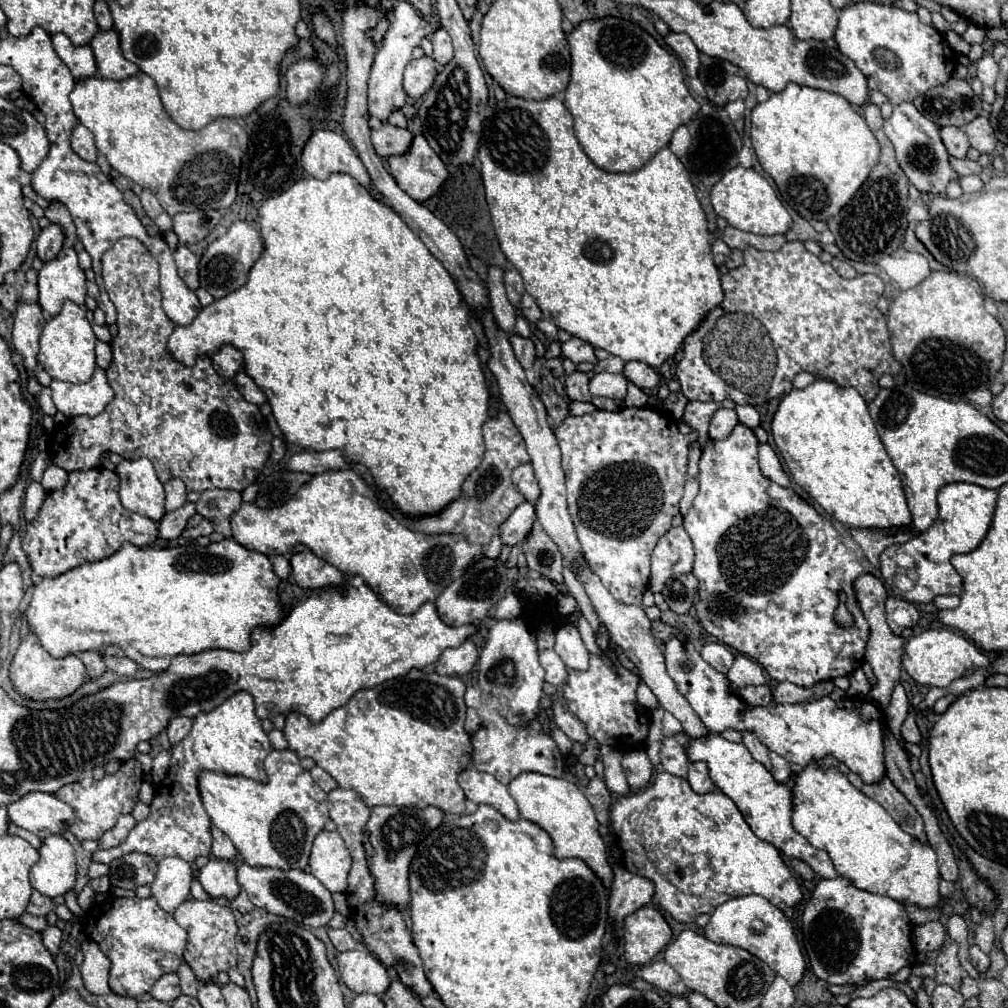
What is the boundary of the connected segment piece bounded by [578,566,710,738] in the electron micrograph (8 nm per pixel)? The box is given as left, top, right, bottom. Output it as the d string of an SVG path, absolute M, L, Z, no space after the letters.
M586 566L586 568L580 568L578 570L578 578L584 582L584 588L586 588L586 594L590 596L592 600L592 606L596 608L600 620L606 624L612 640L622 648L622 652L636 664L636 668L640 670L640 678L642 682L654 692L654 696L658 698L660 706L664 710L668 710L670 714L676 716L676 720L682 724L684 732L690 736L690 738L704 738L708 736L710 732L706 730L706 726L702 726L702 722L698 722L698 716L694 714L694 710L690 710L690 704L686 702L686 698L682 698L682 694L678 694L678 688L674 686L674 680L666 674L666 664L664 664L664 658L662 658L662 646L660 642L652 636L650 632L650 620L646 618L644 614L644 608L640 606L626 606L626 604L620 604L616 602L608 590L602 586L600 578Z

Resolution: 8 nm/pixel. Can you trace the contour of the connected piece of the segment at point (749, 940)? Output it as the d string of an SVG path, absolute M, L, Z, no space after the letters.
M756 894L732 898L720 904L712 912L710 922L704 928L704 936L716 944L730 944L748 950L750 954L766 962L778 976L786 978L790 986L796 986L802 980L807 968L804 954L795 933L792 932L792 922L784 916L784 912L780 912L766 898Z

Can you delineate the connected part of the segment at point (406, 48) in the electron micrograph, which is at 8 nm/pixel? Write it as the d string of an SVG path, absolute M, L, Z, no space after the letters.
M398 2L390 18L390 28L384 36L382 46L376 50L374 64L372 64L372 74L368 82L368 114L370 116L378 118L380 122L388 122L388 116L394 110L400 110L404 106L406 92L402 90L402 72L404 72L404 66L412 60L412 50L426 36L430 36L428 24L418 16L418 12L408 2Z

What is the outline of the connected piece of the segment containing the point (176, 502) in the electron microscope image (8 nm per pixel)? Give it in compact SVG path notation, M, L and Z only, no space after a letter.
M178 478L168 480L168 482L164 484L164 490L166 490L166 504L164 504L166 512L176 510L176 508L180 508L182 504L186 504L186 486L184 486L182 480L178 480Z

